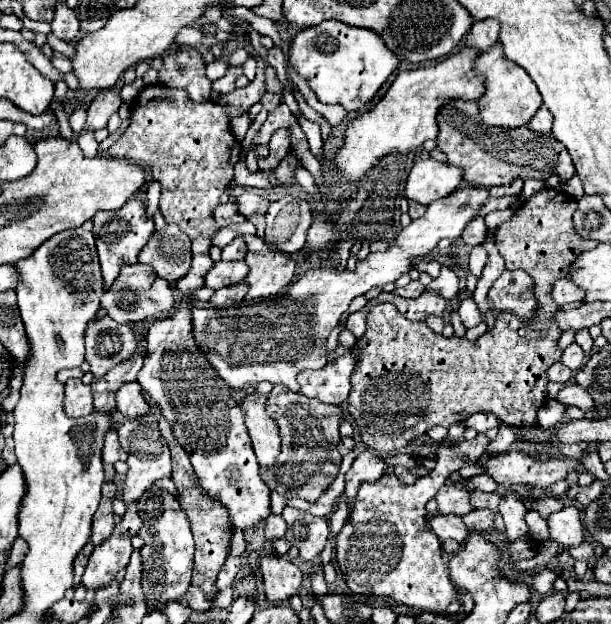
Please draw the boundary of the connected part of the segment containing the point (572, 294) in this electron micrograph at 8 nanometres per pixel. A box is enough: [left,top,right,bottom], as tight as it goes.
[551,278,585,308]

